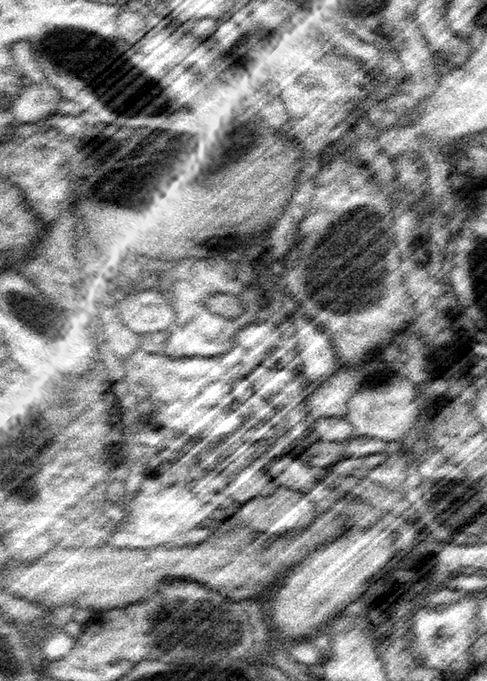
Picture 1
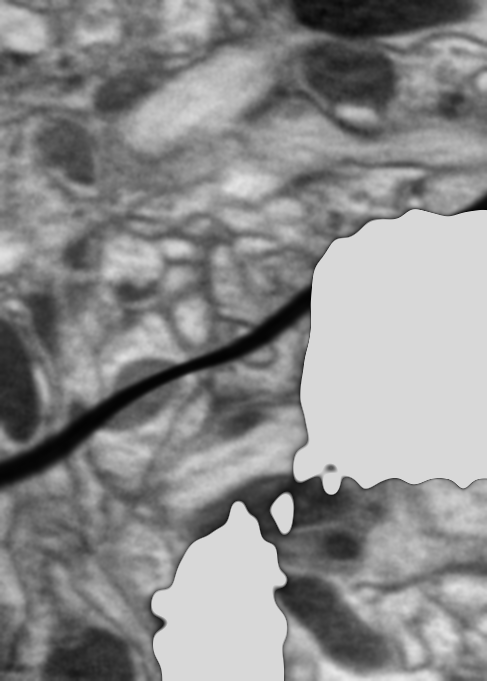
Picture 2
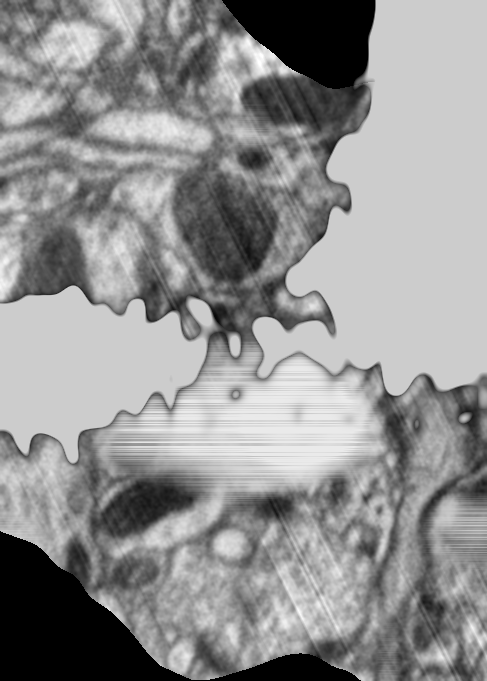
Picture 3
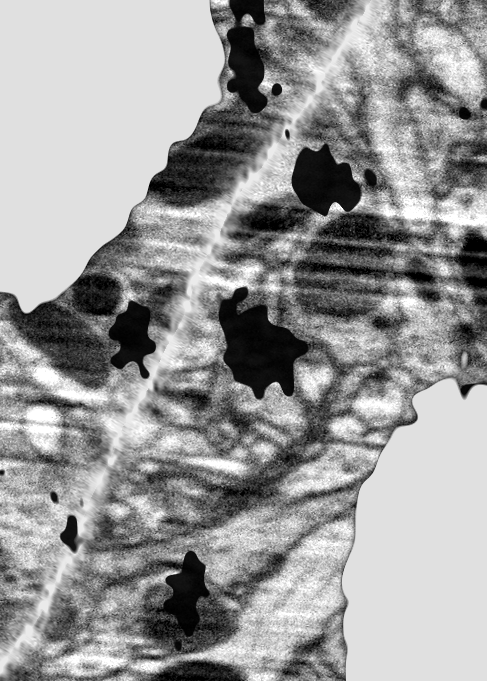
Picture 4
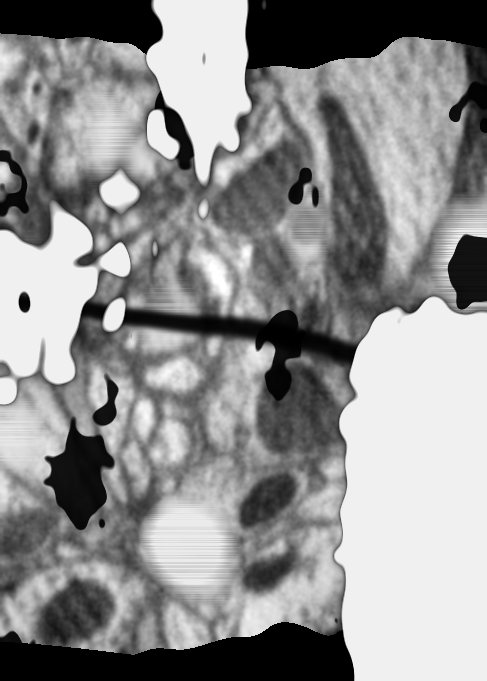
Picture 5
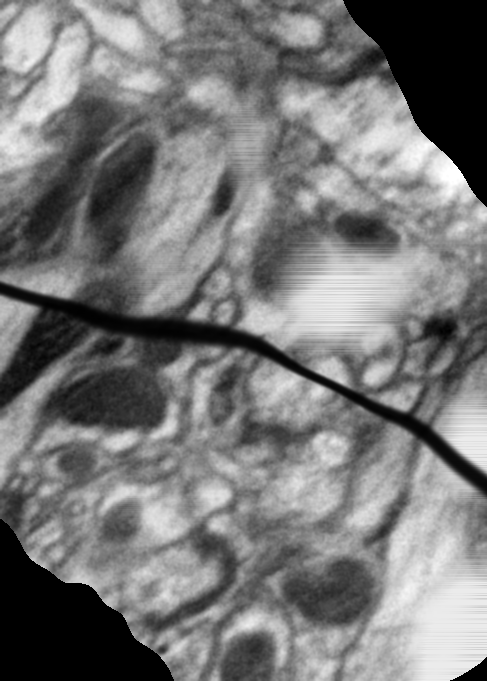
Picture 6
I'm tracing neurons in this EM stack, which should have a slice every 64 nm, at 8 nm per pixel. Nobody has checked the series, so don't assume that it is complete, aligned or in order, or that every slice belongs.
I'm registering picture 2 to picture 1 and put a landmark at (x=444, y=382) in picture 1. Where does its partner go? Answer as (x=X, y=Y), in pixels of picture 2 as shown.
(x=65, y=280)

